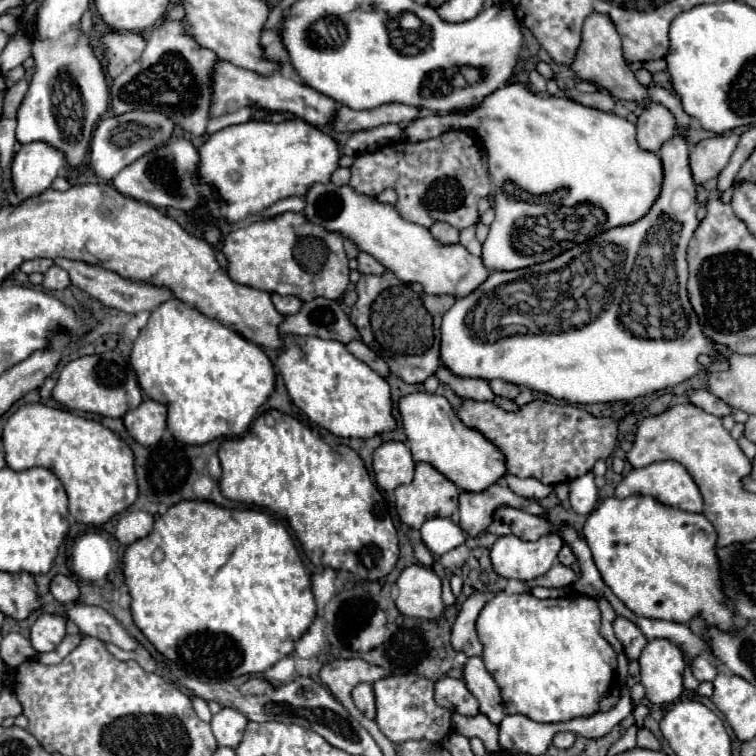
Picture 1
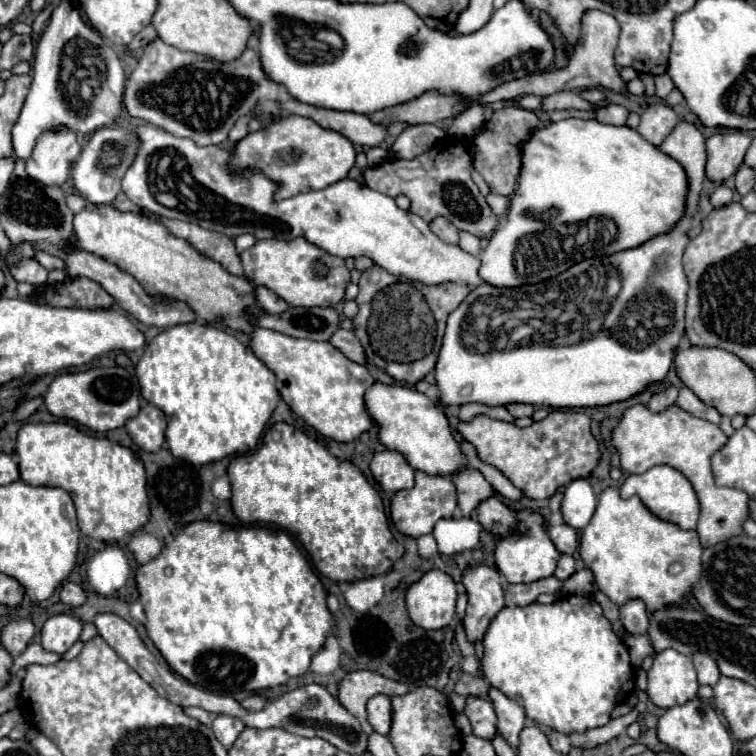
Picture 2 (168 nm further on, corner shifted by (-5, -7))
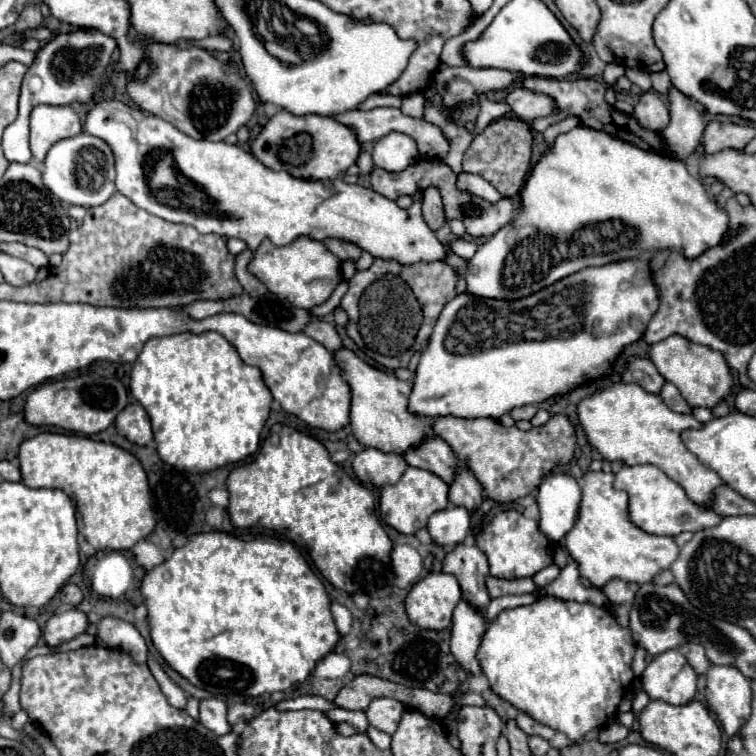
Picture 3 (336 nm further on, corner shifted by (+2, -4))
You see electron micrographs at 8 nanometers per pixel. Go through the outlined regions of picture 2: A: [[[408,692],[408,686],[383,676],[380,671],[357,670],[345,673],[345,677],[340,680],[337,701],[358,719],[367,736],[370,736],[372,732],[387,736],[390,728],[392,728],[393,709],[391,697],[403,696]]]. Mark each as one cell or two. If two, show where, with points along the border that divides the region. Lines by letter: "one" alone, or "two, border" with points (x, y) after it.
A: two, border (390, 698), (385, 694), (378, 693), (366, 702), (366, 716), (373, 731)

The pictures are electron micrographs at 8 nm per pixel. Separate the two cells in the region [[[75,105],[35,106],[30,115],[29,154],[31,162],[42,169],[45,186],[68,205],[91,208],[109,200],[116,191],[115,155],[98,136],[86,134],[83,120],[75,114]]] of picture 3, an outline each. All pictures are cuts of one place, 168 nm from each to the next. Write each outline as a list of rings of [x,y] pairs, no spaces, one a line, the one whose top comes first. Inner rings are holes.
[[[75,105],[35,106],[30,115],[29,154],[31,162],[43,166],[50,148],[83,131],[83,120],[75,114]]]
[[[81,131],[77,136],[56,142],[41,166],[45,186],[68,205],[91,208],[109,200],[116,191],[115,155],[112,148],[98,136]]]

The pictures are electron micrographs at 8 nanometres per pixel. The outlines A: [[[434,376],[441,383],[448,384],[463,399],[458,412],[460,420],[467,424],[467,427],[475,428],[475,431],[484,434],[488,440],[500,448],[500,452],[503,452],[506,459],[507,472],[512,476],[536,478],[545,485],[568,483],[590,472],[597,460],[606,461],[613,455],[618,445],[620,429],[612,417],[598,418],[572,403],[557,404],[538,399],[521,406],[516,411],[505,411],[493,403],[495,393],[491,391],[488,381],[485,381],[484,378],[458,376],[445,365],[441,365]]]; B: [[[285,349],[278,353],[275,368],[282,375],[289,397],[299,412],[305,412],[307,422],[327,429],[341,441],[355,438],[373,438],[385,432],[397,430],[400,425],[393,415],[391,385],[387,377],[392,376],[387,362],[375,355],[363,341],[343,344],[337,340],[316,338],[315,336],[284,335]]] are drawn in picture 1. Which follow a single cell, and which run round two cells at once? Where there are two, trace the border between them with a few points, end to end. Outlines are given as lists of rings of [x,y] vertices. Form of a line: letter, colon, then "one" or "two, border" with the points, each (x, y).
A: two, border (463, 399), (472, 398), (491, 401)
B: two, border (346, 344), (347, 349), (353, 355), (369, 365), (385, 379)

